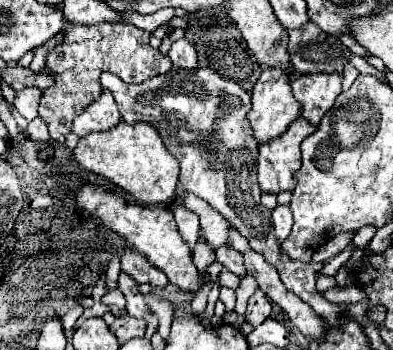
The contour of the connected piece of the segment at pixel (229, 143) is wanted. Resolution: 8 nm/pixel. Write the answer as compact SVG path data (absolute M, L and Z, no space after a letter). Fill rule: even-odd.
M173 68L167 74L155 76L145 80L143 84L135 84L135 86L127 86L123 80L117 80L117 76L113 76L111 72L103 72L101 74L101 84L113 92L113 98L117 102L117 108L121 112L121 118L127 124L135 124L135 122L149 122L159 136L163 138L163 144L167 146L167 150L177 158L179 166L181 166L181 174L179 174L179 182L187 192L193 192L195 196L203 198L211 208L215 208L225 220L229 220L231 228L237 230L243 238L249 240L249 246L259 252L269 264L273 264L285 284L287 290L291 290L293 294L297 294L301 300L305 300L321 318L327 318L327 322L333 328L339 328L339 318L345 314L345 308L339 304L331 304L327 302L317 290L315 290L315 276L317 272L323 268L323 264L301 264L297 260L291 260L283 250L281 244L277 242L275 234L273 234L273 220L271 220L271 212L263 206L257 206L257 202L253 200L251 206L247 206L243 202L243 208L239 206L239 202L235 202L235 198L231 196L231 180L233 184L239 182L245 186L245 190L249 190L253 194L253 198L261 192L259 184L257 184L257 146L259 142L253 136L253 128L249 126L247 120L247 112L251 110L251 94L245 92L237 82L219 76L215 70L209 68L195 68L195 70L183 70L183 68Z

